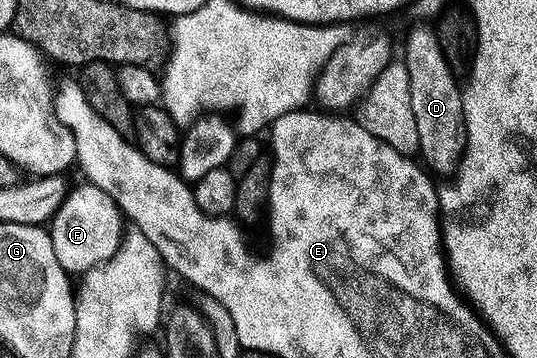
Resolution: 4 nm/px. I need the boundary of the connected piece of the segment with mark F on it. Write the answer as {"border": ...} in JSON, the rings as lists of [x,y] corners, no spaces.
{"border":[[[82,183],[77,189],[75,186],[50,219],[54,255],[58,255],[58,263],[70,275],[83,275],[95,265],[117,256],[121,252],[120,243],[124,241],[123,224],[123,214],[111,193],[89,183]]]}

